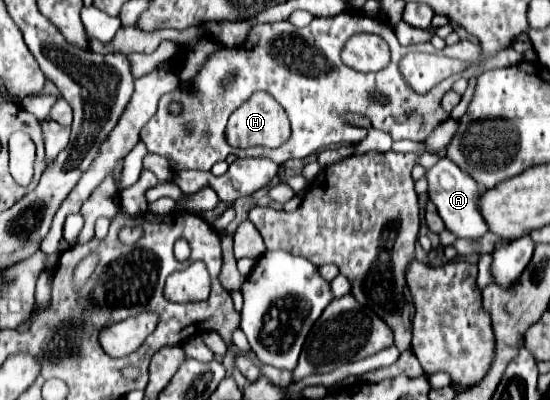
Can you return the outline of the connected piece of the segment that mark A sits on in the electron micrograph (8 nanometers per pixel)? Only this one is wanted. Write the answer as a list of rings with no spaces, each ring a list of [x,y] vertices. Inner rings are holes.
[[[447,157],[439,159],[431,169],[427,169],[425,177],[429,183],[429,199],[435,203],[441,219],[445,221],[447,231],[463,239],[479,239],[483,233],[487,233],[487,223],[479,211],[479,199],[485,193],[485,189],[479,187],[479,183],[475,183]]]

